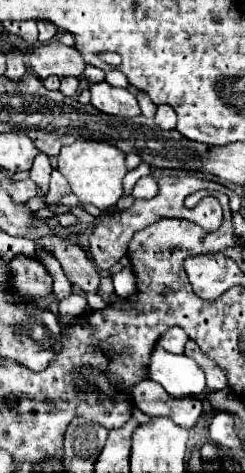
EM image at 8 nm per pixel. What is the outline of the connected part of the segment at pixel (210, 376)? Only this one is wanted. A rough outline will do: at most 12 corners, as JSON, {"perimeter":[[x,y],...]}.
{"perimeter":[[198,346],[186,354],[206,372],[210,390],[228,386],[226,372],[216,362],[206,358]]}

